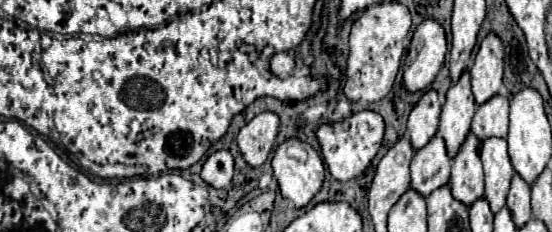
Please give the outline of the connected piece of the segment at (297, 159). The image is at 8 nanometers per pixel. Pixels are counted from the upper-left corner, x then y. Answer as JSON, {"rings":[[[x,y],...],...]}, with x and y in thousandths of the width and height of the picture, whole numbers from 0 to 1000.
{"rings":[[[522,599],[514,608],[500,651],[496,651],[496,677],[493,677],[493,720],[496,720],[496,763],[504,772],[504,797],[507,797],[507,832],[514,858],[525,858],[533,875],[536,901],[547,901],[554,892],[565,849],[580,823],[583,789],[587,789],[587,703],[580,685],[580,668],[551,608],[543,599]]]}

